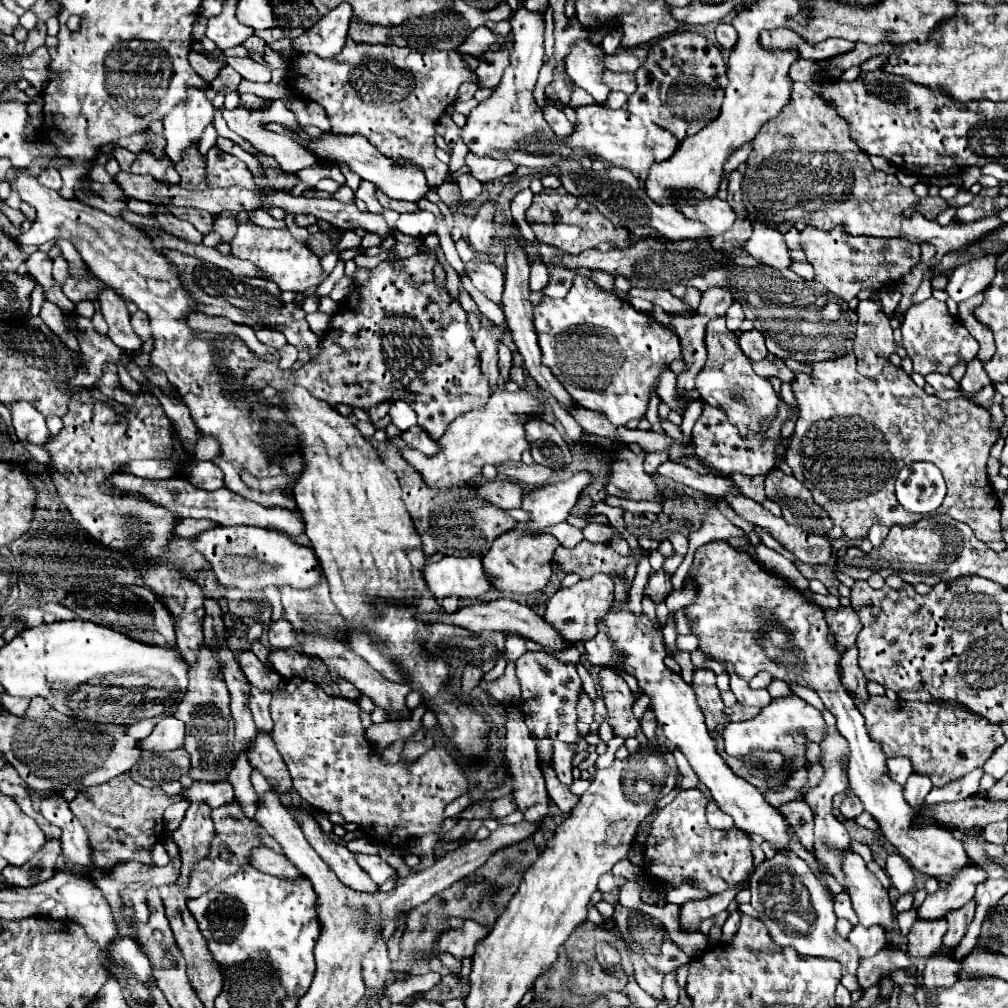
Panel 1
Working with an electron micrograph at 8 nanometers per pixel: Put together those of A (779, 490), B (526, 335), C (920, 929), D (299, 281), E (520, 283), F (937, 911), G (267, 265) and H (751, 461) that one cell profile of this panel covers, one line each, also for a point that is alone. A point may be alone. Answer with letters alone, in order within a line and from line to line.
A
B E
C
D G
F
H

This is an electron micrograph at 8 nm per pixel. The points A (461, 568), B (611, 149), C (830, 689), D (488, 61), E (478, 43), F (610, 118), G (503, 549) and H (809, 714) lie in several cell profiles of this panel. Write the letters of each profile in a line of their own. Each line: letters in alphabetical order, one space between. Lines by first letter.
A
B F
C
D
E
G
H

